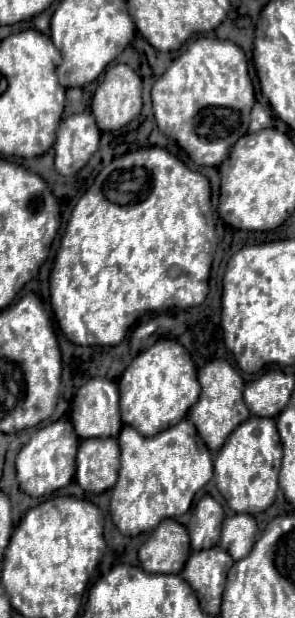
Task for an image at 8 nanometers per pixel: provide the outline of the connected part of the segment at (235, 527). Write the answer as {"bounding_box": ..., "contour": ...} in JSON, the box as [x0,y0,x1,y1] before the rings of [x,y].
{"bounding_box":[219,513,257,561],"contour":[[[245,513],[233,515],[223,521],[219,547],[225,549],[235,561],[239,561],[251,551],[255,543],[255,533],[257,533],[257,523],[253,515],[245,515]]]}

